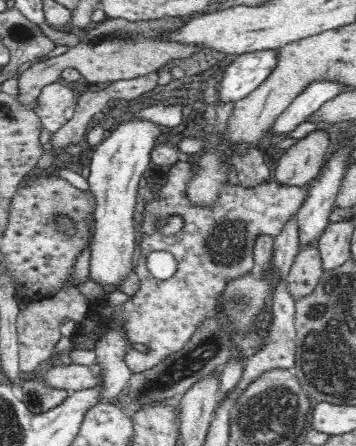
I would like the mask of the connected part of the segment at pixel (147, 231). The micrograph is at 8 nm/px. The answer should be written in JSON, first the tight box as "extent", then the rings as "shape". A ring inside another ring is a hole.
{"extent":[73,158,306,374],"shape":[[[181,158],[170,167],[158,193],[146,200],[139,221],[140,257],[134,268],[139,283],[136,292],[119,304],[105,299],[90,301],[86,318],[94,323],[94,327],[84,329],[80,321],[73,332],[73,336],[89,339],[89,343],[96,344],[108,335],[108,331],[112,331],[112,323],[117,323],[125,343],[124,363],[132,374],[152,369],[186,345],[200,324],[211,313],[219,311],[219,298],[226,285],[256,272],[253,248],[259,237],[280,235],[284,224],[290,216],[296,215],[306,195],[303,187],[283,185],[276,179],[254,187],[243,187],[233,176],[226,181],[226,185],[222,185],[222,189],[218,189],[216,199],[211,204],[198,206],[186,196],[196,173],[194,162],[190,158]],[[171,213],[186,217],[186,227],[178,235],[162,237],[156,233],[152,223],[164,221],[164,217]],[[152,251],[168,251],[174,255],[178,260],[174,277],[156,279],[148,271],[146,259]],[[98,325],[102,331],[96,332]],[[138,343],[151,347],[151,352],[137,351],[132,345]]]}

